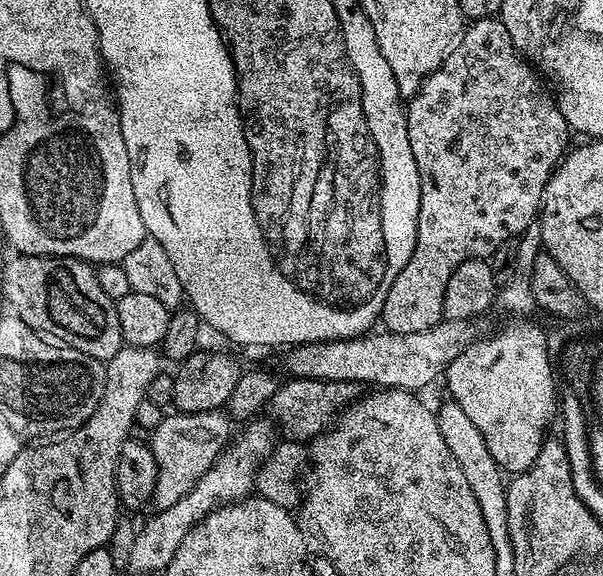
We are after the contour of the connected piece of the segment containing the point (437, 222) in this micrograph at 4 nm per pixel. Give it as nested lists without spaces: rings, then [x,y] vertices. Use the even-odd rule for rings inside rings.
[[[499,17],[475,19],[444,57],[444,63],[426,75],[415,90],[412,103],[407,103],[406,117],[410,152],[414,152],[420,177],[420,211],[414,252],[390,284],[380,313],[383,329],[393,334],[422,332],[441,322],[446,284],[454,270],[471,258],[491,259],[498,247],[511,243],[511,238],[519,239],[526,227],[537,221],[548,177],[570,146],[570,127],[555,97],[514,48]]]

